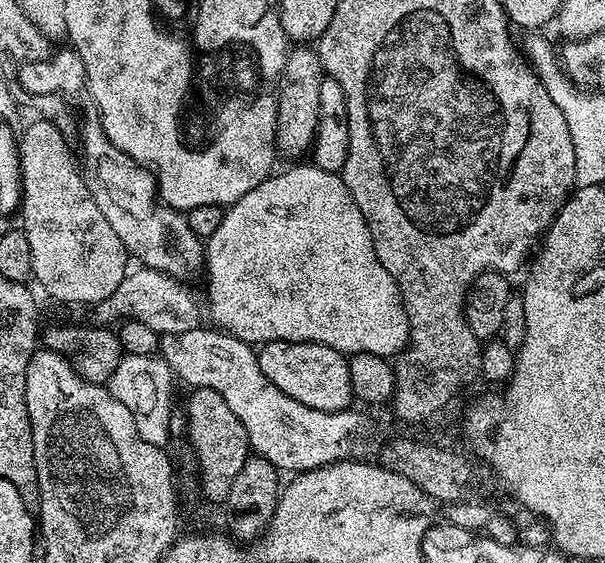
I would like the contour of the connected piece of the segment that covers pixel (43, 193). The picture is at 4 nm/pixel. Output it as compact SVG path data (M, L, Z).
M35 121L18 134L22 187L22 201L19 205L21 204L20 214L24 217L22 229L30 240L32 278L40 281L41 288L60 302L101 302L106 300L106 296L110 296L110 292L114 292L114 288L118 288L118 284L122 284L124 275L129 273L130 255L124 248L124 242L118 240L118 232L110 228L110 220L102 216L102 208L94 204L84 183L77 155L73 147L72 150L68 147L69 139L53 122Z

